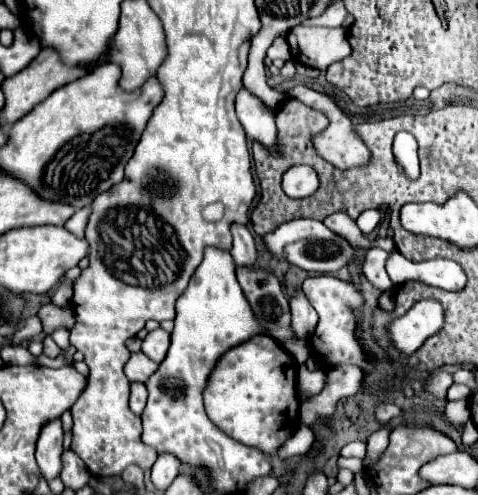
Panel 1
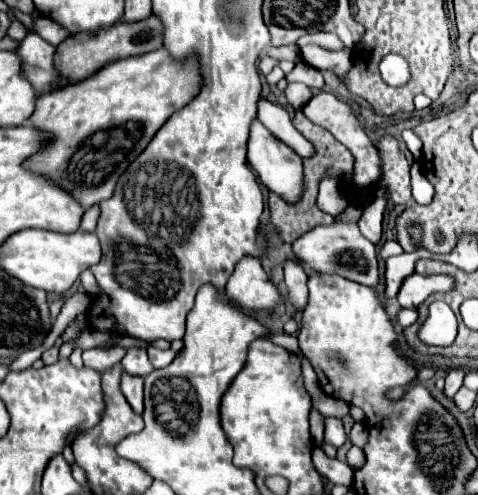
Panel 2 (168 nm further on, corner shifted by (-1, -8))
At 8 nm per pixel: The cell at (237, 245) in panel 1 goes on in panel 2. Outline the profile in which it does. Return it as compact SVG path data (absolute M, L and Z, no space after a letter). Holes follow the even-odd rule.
M245 256L227 282L227 298L245 312L275 312L281 302L279 288L269 280L259 260Z

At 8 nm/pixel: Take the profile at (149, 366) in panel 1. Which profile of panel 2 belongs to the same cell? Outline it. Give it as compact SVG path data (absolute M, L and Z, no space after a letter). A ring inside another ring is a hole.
M137 346L129 348L125 352L121 364L123 364L123 370L131 376L147 376L153 372L153 366L147 358L147 348L137 348Z

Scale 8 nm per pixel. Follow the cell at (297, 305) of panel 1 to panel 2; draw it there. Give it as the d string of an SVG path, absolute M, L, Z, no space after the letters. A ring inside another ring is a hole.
M285 260L285 284L287 284L287 296L293 306L299 306L301 310L307 304L307 274L299 262Z

